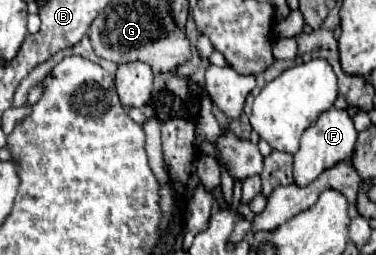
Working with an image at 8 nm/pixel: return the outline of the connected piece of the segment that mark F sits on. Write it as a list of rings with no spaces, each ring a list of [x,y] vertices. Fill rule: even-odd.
[[[332,108],[320,114],[320,118],[302,134],[300,150],[294,154],[294,182],[298,186],[306,186],[312,180],[316,180],[320,172],[324,172],[326,168],[332,168],[336,162],[350,158],[354,152],[356,138],[358,138],[358,132],[346,110]]]

